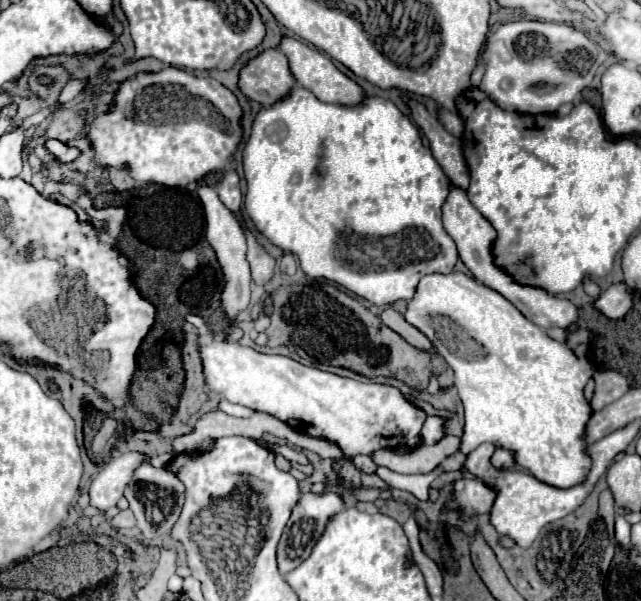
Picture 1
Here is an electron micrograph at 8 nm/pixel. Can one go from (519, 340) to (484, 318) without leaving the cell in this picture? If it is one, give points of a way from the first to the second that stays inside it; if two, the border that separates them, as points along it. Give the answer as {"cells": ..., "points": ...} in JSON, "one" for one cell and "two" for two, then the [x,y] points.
{"cells":"one","points":[[500,333]]}

